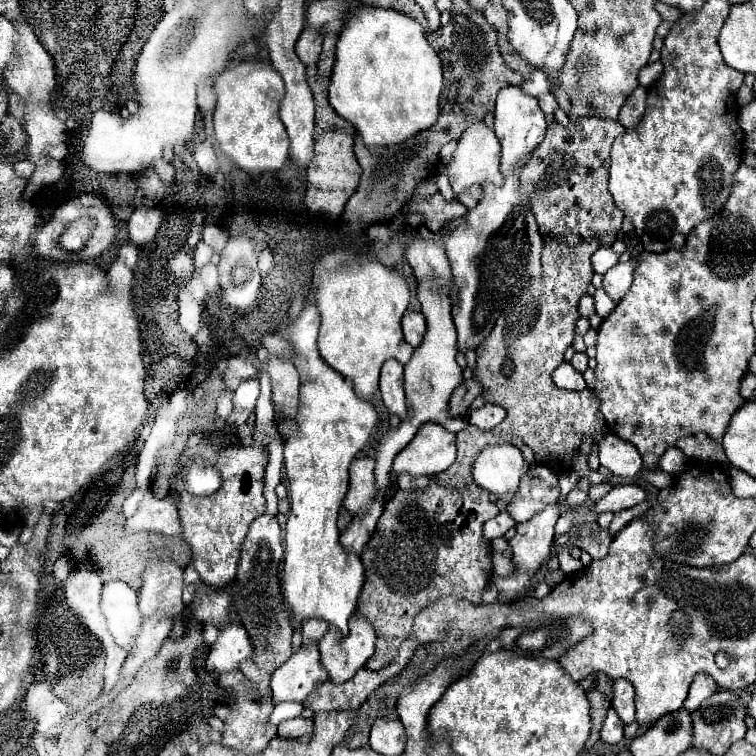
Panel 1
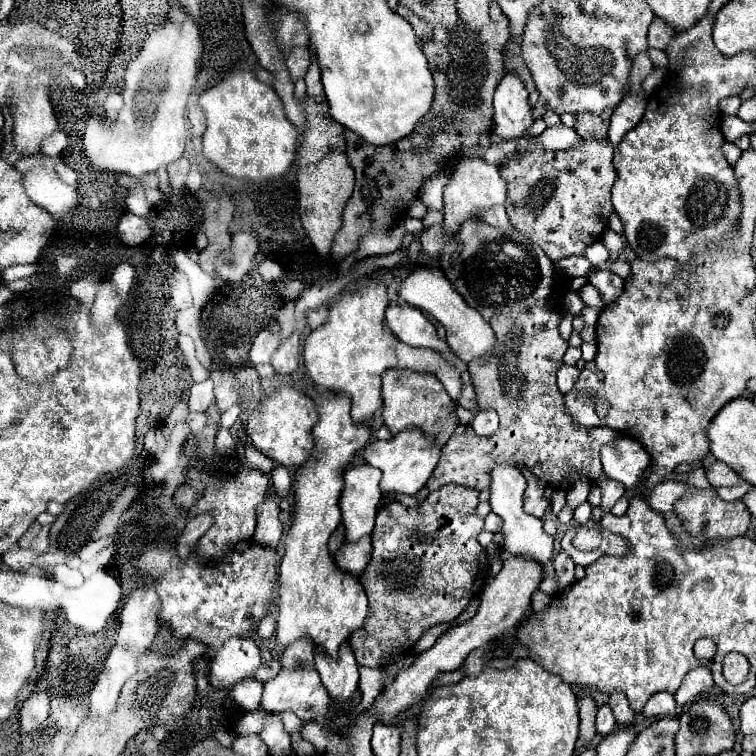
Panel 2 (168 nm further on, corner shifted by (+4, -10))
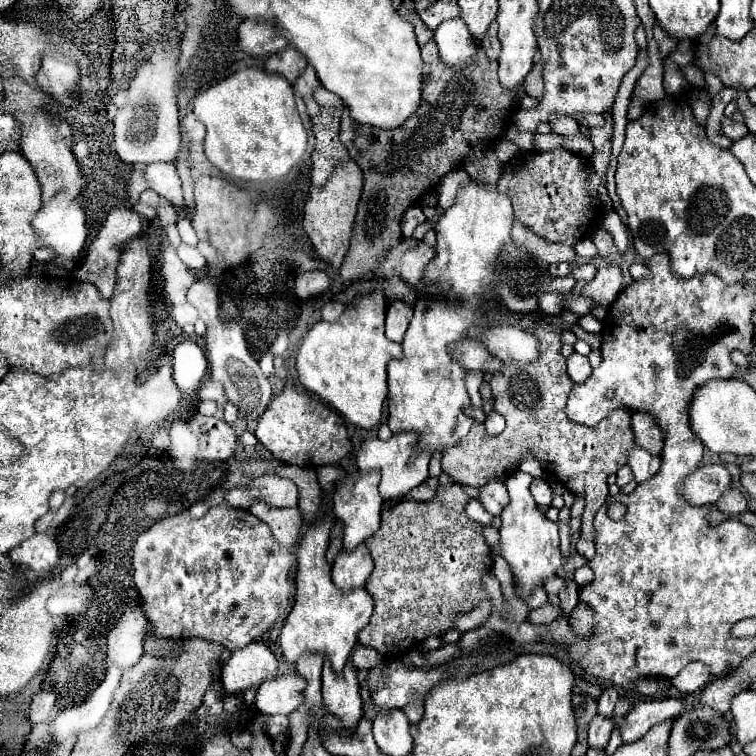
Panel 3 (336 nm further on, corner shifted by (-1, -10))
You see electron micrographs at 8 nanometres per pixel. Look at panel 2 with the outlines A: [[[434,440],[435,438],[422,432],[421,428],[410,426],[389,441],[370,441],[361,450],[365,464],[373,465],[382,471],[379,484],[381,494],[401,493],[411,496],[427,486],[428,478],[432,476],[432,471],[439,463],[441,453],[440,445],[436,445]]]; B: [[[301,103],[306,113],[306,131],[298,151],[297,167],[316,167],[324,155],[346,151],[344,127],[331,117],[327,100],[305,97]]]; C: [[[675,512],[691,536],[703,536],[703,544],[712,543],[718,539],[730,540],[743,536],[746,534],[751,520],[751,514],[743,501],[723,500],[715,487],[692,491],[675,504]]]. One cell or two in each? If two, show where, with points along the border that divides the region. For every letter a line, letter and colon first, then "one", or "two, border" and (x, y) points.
A: one
B: one
C: one

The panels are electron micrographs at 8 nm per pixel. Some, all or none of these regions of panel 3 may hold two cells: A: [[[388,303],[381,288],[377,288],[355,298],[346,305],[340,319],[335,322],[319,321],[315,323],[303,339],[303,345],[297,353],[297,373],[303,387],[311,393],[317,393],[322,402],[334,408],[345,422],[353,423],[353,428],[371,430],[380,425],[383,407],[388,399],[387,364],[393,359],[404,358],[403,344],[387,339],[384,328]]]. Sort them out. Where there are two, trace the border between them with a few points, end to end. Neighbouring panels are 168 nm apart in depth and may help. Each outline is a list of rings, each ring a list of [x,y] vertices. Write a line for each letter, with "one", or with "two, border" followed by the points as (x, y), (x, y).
A: one

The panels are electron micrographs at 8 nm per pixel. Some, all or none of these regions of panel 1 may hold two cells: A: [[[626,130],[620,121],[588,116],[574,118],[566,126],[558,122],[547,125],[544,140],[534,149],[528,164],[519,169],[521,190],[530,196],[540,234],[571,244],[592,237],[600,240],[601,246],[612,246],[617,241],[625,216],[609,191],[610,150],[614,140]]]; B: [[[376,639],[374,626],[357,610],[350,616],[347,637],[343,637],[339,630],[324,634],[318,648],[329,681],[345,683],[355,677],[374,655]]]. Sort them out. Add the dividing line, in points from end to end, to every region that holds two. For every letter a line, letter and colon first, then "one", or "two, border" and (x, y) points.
A: one
B: one

